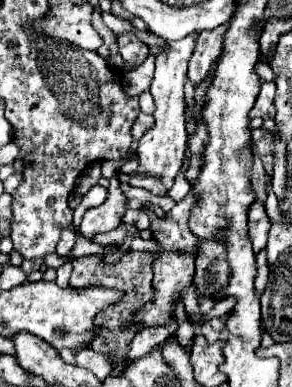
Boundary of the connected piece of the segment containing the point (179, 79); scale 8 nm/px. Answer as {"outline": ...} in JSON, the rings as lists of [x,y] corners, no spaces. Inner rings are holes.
{"outline":[[[191,34],[183,40],[177,40],[169,44],[169,52],[163,52],[155,60],[155,78],[151,84],[151,94],[155,100],[157,110],[153,112],[155,116],[155,126],[139,140],[139,168],[135,174],[143,176],[153,176],[163,182],[167,192],[171,190],[175,176],[179,174],[179,168],[183,166],[185,158],[185,144],[187,144],[187,132],[185,132],[185,98],[183,98],[183,84],[187,80],[187,64],[195,48],[195,40],[199,34]]]}

